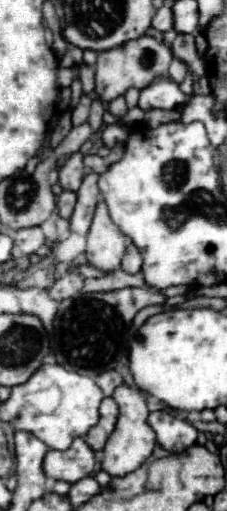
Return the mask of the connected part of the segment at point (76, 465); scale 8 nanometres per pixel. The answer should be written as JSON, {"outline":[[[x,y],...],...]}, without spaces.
{"outline":[[[76,438],[76,442],[64,450],[50,450],[44,458],[44,472],[48,478],[78,482],[84,476],[90,476],[96,466],[96,452],[88,446],[84,438]]]}

